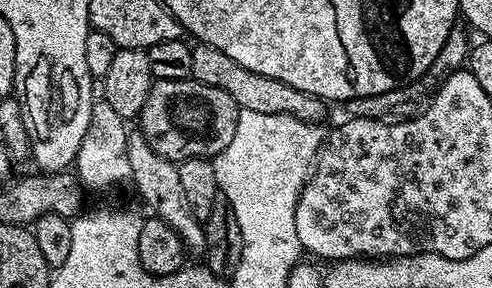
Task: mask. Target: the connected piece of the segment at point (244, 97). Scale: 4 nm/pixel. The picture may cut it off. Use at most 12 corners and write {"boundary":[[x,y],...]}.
{"boundary":[[193,43],[191,79],[242,110],[323,121],[326,104]]}

